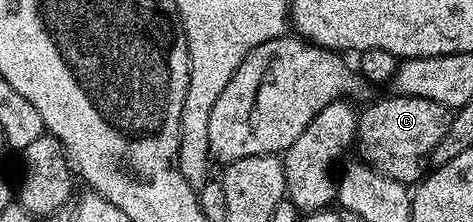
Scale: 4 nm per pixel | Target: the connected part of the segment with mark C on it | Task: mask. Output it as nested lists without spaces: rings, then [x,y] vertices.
[[[388,94],[385,100],[359,113],[354,144],[357,149],[360,147],[359,159],[363,163],[377,168],[384,176],[412,186],[425,175],[426,161],[447,133],[449,121],[449,109],[438,102],[417,96]]]

